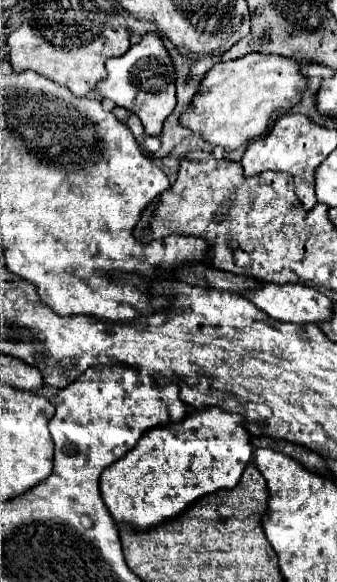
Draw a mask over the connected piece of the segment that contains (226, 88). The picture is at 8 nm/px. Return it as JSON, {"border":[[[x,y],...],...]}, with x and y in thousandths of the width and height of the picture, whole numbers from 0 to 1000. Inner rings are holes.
{"border":[[[730,93],[706,103],[635,110],[593,141],[588,162],[570,168],[558,189],[540,192],[540,216],[593,230],[617,247],[665,258],[700,258],[718,247],[754,244],[783,234],[795,206],[825,186],[866,186],[896,155],[908,134],[890,124],[890,110],[837,96]]]}

